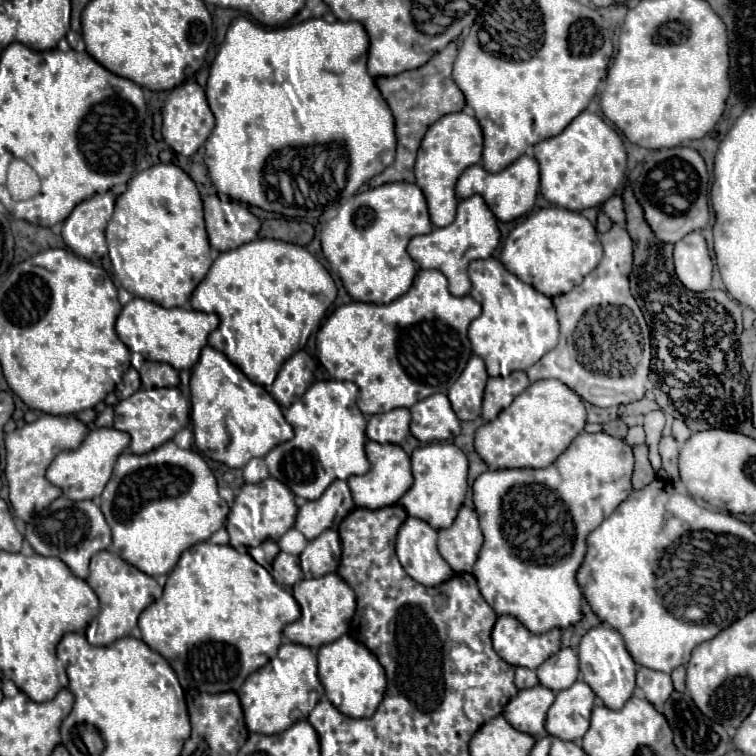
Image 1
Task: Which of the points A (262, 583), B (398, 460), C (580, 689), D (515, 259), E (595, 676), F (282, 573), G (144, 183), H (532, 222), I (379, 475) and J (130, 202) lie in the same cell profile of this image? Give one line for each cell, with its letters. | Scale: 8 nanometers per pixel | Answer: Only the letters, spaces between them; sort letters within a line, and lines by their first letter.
A
B I
C
D H
E
F
G J

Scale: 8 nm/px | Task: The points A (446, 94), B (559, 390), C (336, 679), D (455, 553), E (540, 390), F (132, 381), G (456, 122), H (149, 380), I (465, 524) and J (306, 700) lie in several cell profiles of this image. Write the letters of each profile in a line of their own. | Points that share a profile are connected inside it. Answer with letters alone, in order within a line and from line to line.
A
B E
C
D I
F
G
H
J

